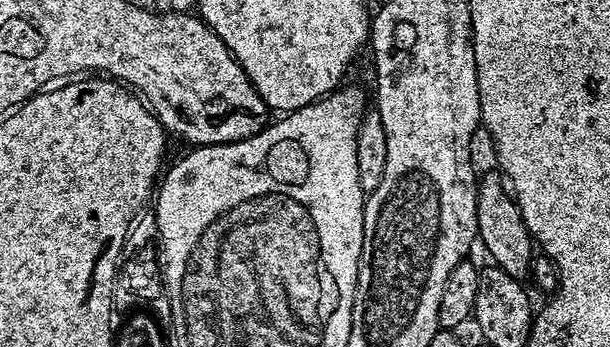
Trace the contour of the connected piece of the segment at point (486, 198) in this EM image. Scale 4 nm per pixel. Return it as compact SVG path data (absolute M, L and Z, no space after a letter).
M502 173L487 174L478 179L479 195L477 196L477 224L479 225L478 241L483 242L487 254L494 265L500 266L509 276L523 280L528 277L533 257L533 239L525 228L525 220L519 211L519 205L508 187Z

